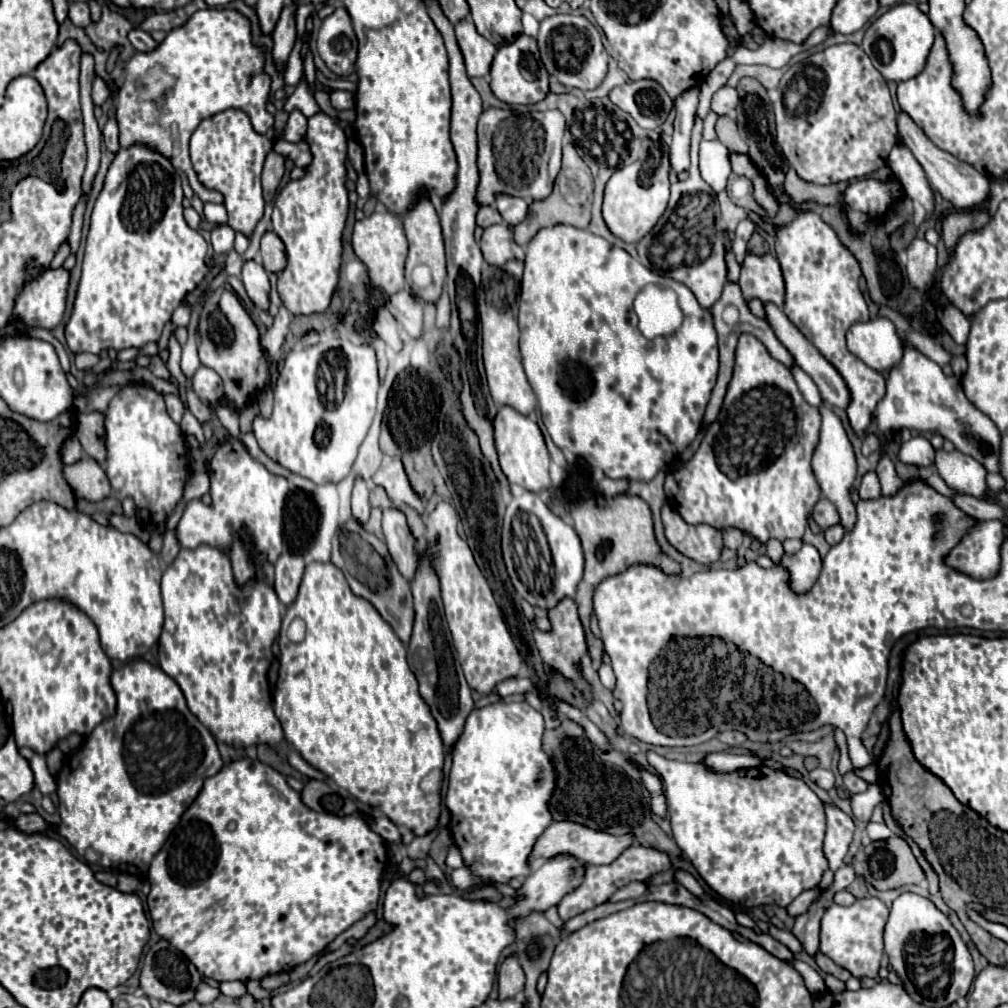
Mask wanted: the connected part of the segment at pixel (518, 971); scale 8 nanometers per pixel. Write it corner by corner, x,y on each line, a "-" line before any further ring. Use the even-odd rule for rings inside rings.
515,954
507,956
501,962
497,982
499,982
499,1000
521,996
523,986
525,986
525,974
523,974
523,968
521,968
519,958

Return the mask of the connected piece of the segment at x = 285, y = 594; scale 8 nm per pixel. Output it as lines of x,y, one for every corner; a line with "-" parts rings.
283,552
279,560
275,562
275,582
273,584
283,604
289,606
295,600
301,578
303,578
303,570
305,570
305,562
303,562
303,556
299,554

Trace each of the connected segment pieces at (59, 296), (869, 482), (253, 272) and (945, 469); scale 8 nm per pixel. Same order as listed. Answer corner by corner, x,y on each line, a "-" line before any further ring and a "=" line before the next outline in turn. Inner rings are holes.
65,268
41,270
37,278
25,284
15,300
13,314
29,326
41,326
45,330
55,328
65,314
67,284
69,272
=
867,472
861,480
859,486
859,496
861,500
871,500
871,498
879,498
881,496
881,486
879,486
879,478
875,472
=
245,262
243,284
245,284
245,290
251,298
251,302
257,308
267,312
269,310
269,278
267,278
267,272
263,270
263,266
257,262
=
953,450
937,452
939,474
947,480
949,488
987,488
985,484
985,470
975,462
975,458
967,458
967,454

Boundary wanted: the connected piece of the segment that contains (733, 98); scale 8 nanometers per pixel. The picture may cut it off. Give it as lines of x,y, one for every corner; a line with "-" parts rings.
731,86
719,88
719,90
713,94
713,100
711,100
711,108
713,108
719,116
729,114
737,104
739,104
739,96
737,96
737,90
731,88

